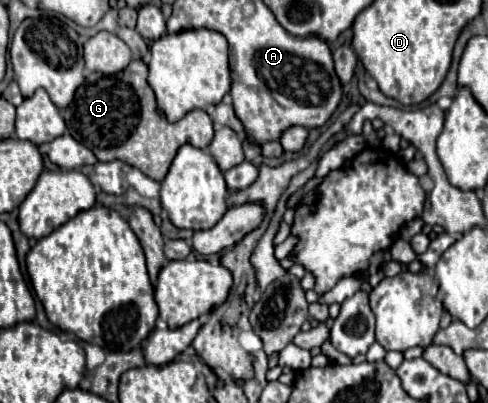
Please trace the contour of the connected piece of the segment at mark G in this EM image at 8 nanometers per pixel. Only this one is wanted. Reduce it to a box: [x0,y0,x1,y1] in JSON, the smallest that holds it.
[62,60,214,180]

